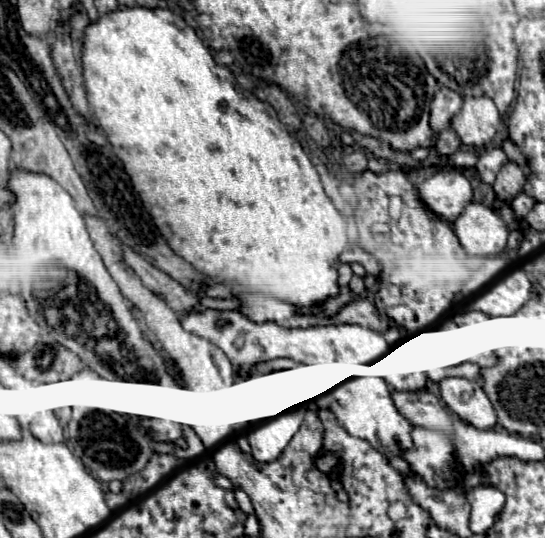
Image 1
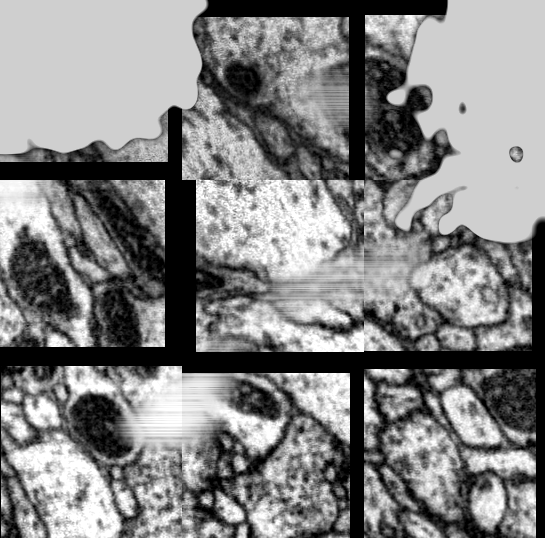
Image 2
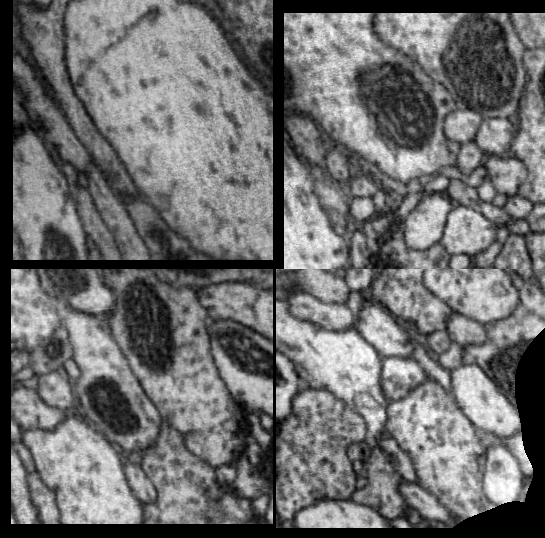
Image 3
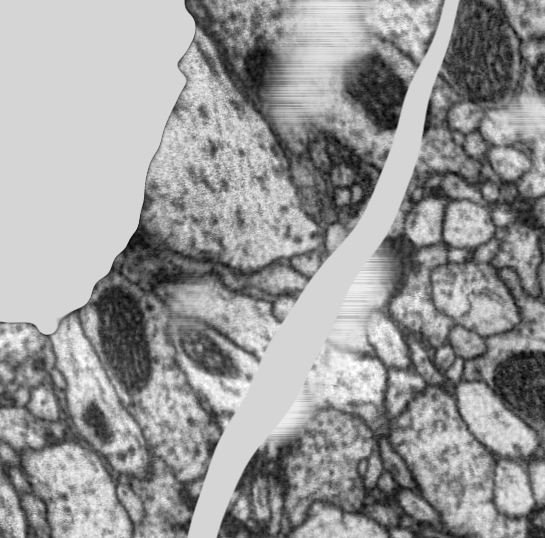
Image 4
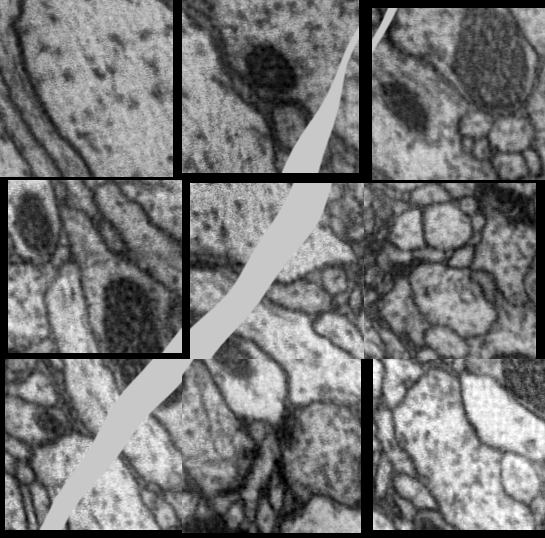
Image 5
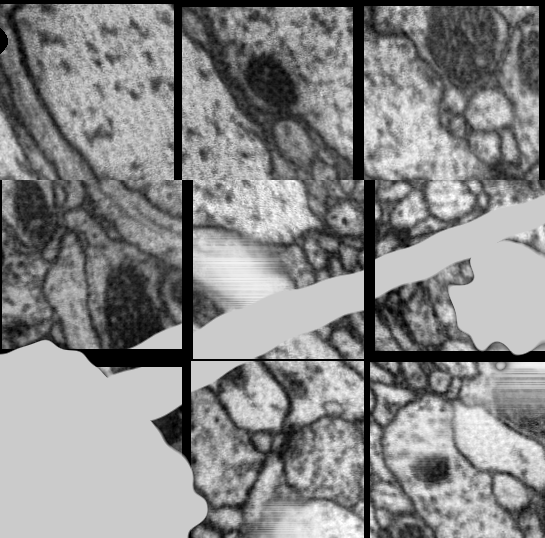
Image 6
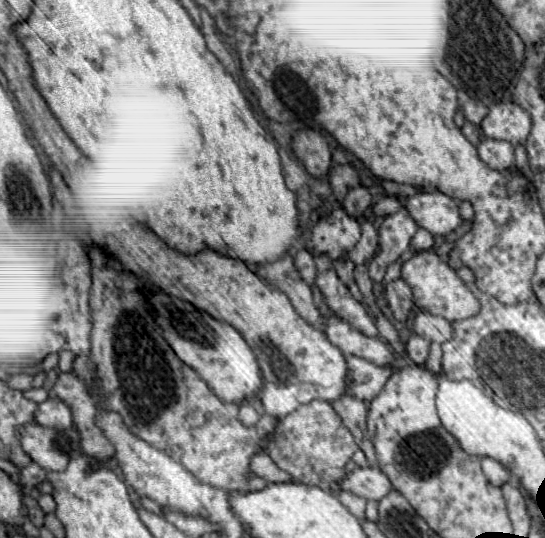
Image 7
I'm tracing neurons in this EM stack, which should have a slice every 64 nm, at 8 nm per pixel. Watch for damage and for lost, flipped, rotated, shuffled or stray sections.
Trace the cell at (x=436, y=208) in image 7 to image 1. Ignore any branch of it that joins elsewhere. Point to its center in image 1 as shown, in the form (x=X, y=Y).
(x=481, y=233)

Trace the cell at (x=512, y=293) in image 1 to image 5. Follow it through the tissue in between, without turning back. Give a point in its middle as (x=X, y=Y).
(x=447, y=297)

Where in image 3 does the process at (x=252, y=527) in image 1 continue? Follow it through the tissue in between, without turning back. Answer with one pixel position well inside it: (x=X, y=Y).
(x=260, y=504)

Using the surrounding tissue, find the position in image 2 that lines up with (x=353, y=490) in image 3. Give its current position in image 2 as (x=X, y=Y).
(x=336, y=515)

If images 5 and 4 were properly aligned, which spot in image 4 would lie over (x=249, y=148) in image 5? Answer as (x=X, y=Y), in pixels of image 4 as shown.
(x=259, y=158)

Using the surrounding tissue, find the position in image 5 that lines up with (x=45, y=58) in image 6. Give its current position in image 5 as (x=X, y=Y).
(x=39, y=63)

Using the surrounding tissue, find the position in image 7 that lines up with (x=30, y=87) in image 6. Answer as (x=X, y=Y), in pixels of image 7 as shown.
(x=44, y=99)

